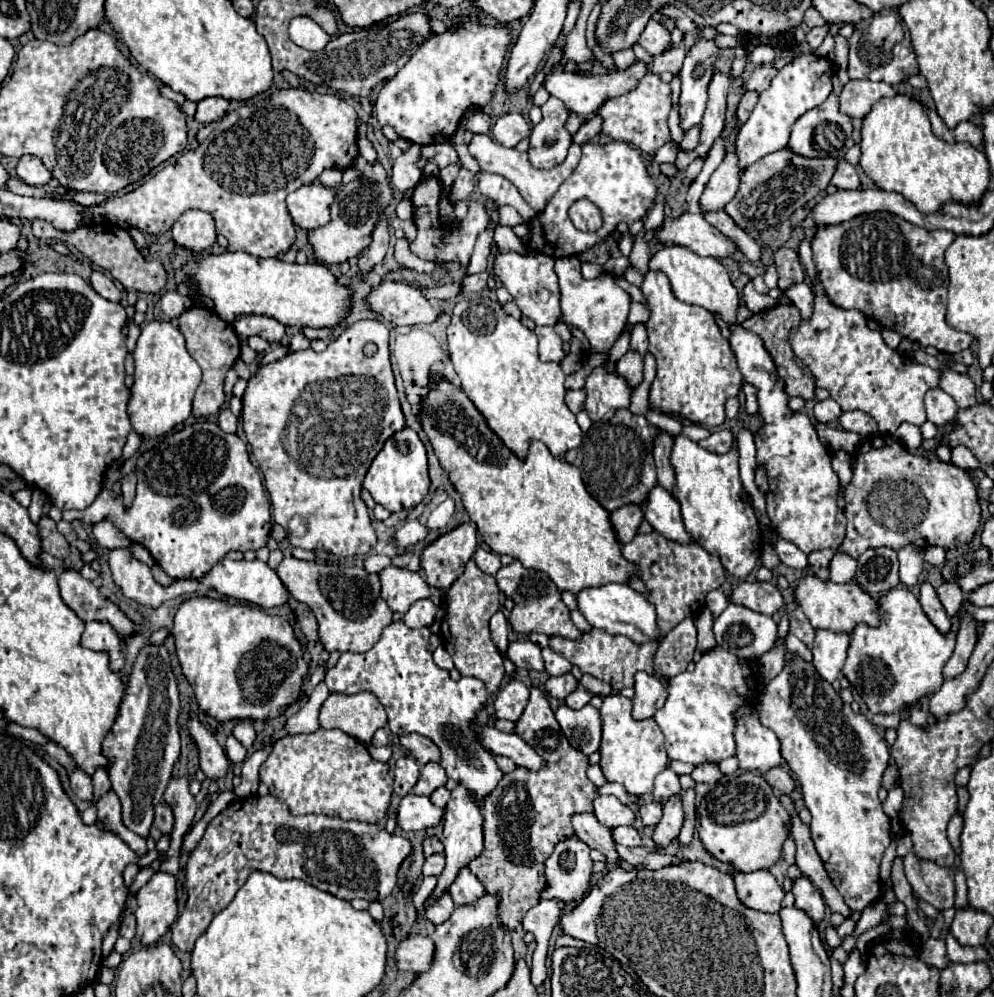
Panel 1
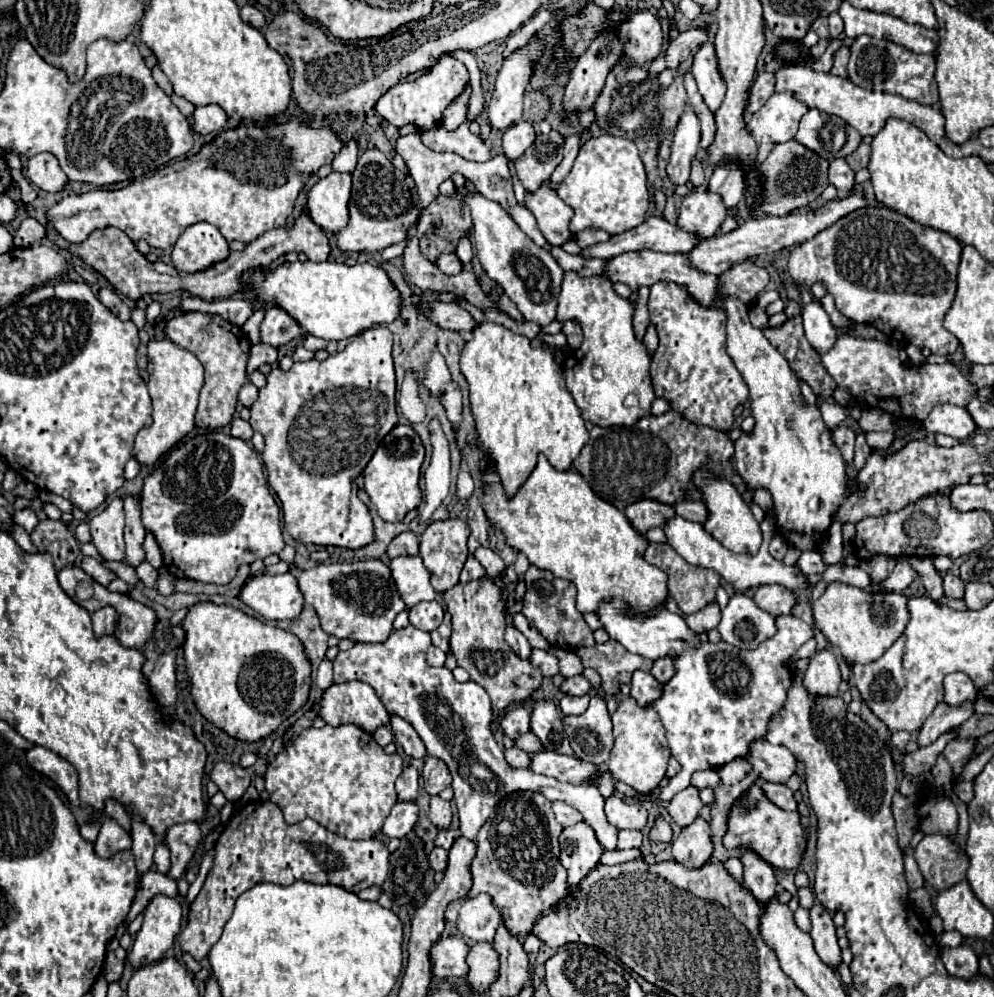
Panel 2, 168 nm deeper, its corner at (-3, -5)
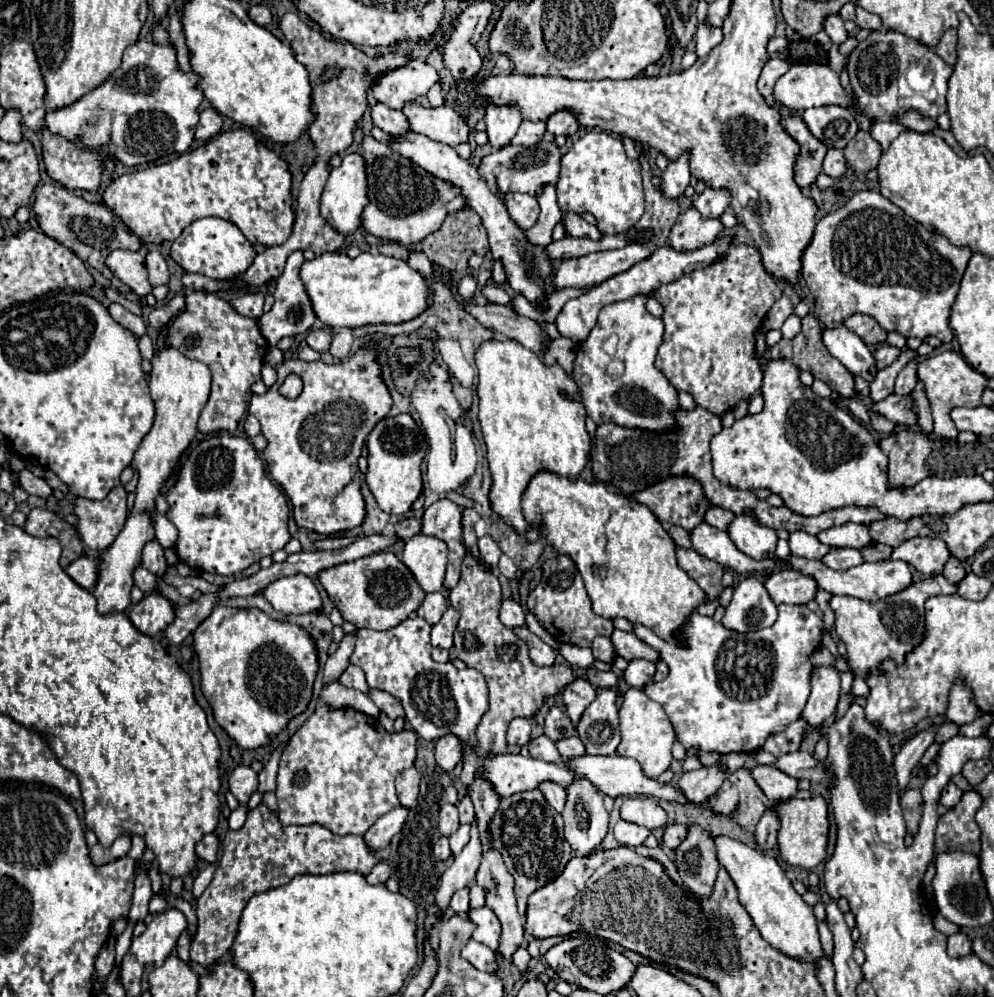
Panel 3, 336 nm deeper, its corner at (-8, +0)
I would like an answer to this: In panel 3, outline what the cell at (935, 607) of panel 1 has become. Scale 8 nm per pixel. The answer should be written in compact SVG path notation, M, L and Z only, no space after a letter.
M914 537L912 541L906 541L904 545L896 547L888 559L906 561L908 565L916 567L922 575L934 577L944 571L950 553L944 541L936 541L932 537Z

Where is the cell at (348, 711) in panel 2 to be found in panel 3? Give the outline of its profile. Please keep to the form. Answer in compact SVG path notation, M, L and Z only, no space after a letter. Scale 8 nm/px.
M348 665L348 669L342 673L340 677L340 683L344 687L350 687L350 689L356 689L356 691L362 691L364 695L370 693L370 687L366 683L366 677L364 677L364 671L356 665Z

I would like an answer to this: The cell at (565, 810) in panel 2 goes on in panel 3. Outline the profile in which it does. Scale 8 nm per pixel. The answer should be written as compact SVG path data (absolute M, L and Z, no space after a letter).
M544 783L540 785L540 791L544 793L548 805L552 805L558 813L564 811L564 805L566 805L566 791L560 789L560 785L552 785L552 783Z

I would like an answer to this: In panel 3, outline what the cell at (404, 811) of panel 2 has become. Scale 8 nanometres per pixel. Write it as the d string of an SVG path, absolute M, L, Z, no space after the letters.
M396 807L392 809L390 813L386 813L384 817L380 817L364 835L364 839L368 841L368 845L372 849L382 849L390 843L390 839L400 833L404 829L404 823L406 823L406 817L408 817L408 809L406 807Z

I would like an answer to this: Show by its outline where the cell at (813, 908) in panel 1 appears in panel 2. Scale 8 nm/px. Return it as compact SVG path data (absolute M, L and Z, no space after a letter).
M815 904L811 908L811 920L813 920L811 938L819 958L827 966L837 970L837 966L841 964L841 948L837 944L837 934L835 934L835 924L831 914L821 904Z

